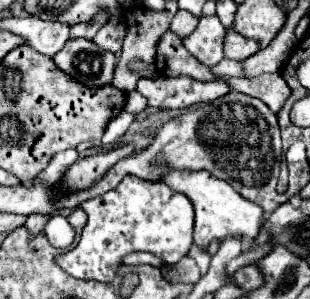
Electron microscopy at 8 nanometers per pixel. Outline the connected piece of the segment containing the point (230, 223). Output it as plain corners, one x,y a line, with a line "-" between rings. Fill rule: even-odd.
168,170
160,180
164,180
172,190
186,194
194,204
194,210
196,210
194,244
200,248
208,248
212,240
222,242
232,236
256,240
258,232
264,226
264,210
260,206
252,204
250,200
244,200
230,184
210,176
206,170
200,170
200,172

